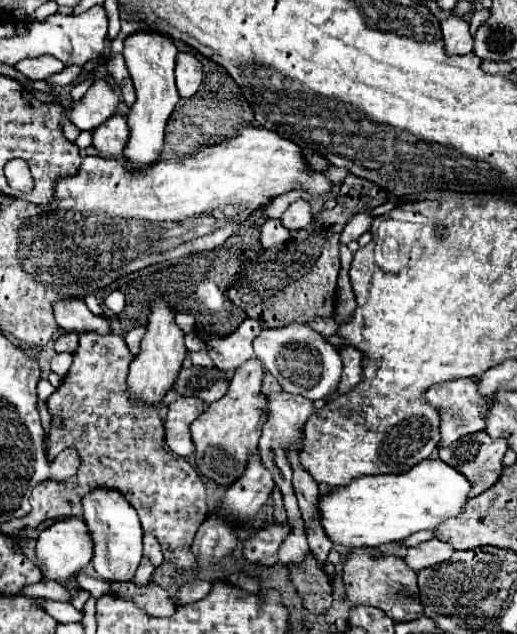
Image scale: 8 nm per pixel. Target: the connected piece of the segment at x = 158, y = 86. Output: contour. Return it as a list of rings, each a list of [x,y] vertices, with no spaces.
[[[155,30],[133,32],[129,34],[129,38],[125,38],[123,56],[137,90],[137,102],[129,110],[131,134],[123,156],[129,160],[133,168],[145,168],[147,164],[153,164],[159,158],[159,152],[163,148],[165,122],[171,116],[175,104],[179,102],[179,92],[175,88],[175,76],[173,76],[177,54],[179,50],[173,44],[173,40]]]

